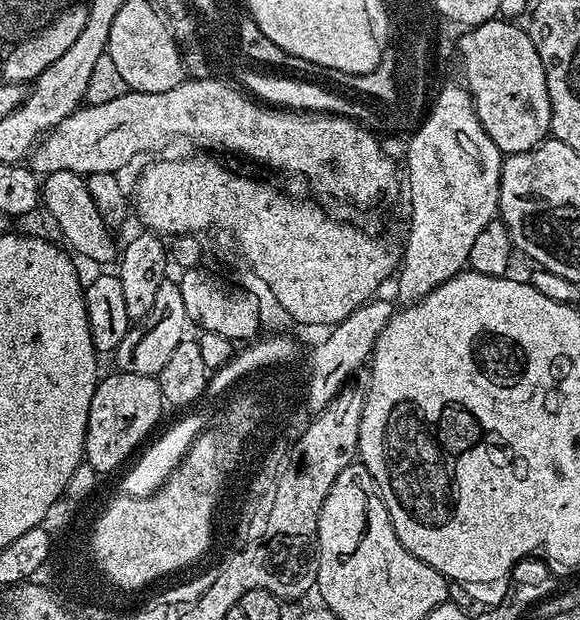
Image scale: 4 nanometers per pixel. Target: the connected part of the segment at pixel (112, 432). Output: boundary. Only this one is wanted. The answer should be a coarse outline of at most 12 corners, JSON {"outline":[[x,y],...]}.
{"outline":[[113,372],[88,407],[84,461],[112,472],[164,410],[158,377]]}

